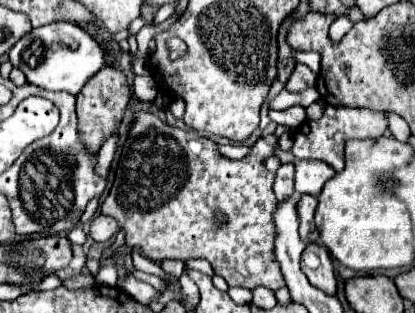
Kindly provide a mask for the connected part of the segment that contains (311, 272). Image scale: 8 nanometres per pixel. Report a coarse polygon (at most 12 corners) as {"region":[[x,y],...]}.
{"region":[[322,244],[302,252],[302,272],[322,292],[336,294],[332,258]]}

